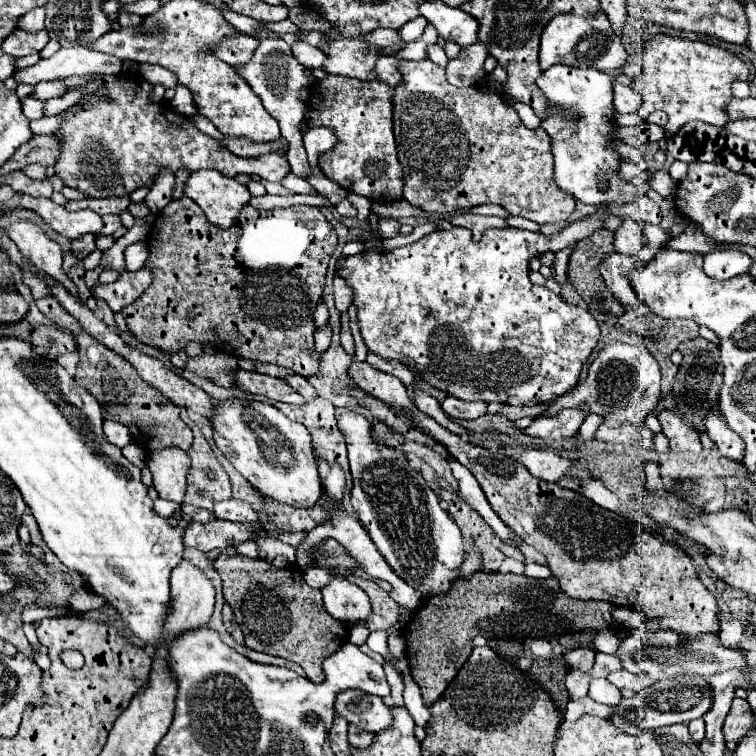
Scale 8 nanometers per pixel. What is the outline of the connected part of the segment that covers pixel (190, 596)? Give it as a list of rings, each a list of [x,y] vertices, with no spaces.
[[[181,560],[171,572],[171,612],[167,616],[165,632],[169,632],[171,636],[173,632],[185,632],[189,628],[205,626],[213,614],[213,604],[215,592],[211,580],[191,560]]]

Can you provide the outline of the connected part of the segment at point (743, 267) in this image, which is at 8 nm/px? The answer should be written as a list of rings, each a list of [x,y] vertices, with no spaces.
[[[717,250],[717,252],[705,254],[703,270],[717,280],[725,280],[725,278],[733,278],[733,276],[749,272],[749,268],[753,264],[755,264],[755,260],[745,252]]]

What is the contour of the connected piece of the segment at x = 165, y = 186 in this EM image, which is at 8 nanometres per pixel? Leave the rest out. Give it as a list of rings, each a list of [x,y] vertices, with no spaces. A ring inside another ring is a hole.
[[[161,168],[161,172],[157,174],[155,184],[151,186],[151,190],[145,198],[145,204],[149,206],[149,210],[153,214],[159,214],[169,204],[173,188],[175,188],[175,174],[169,172],[169,168]]]

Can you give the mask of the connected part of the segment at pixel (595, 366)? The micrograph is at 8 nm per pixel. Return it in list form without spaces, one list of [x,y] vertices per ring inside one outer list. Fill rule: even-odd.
[[[613,342],[607,344],[589,366],[589,376],[585,384],[557,398],[547,408],[547,412],[555,414],[563,408],[577,406],[587,412],[595,412],[603,416],[607,426],[619,426],[623,422],[633,422],[635,426],[643,426],[645,416],[653,412],[659,402],[659,382],[661,382],[659,364],[645,346],[629,346],[629,344]]]

